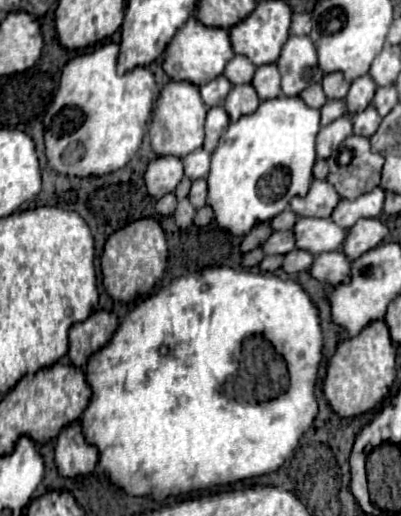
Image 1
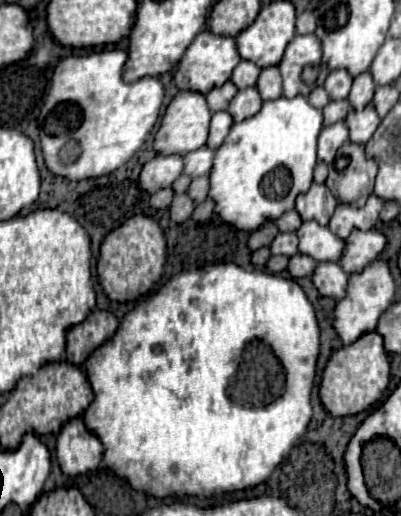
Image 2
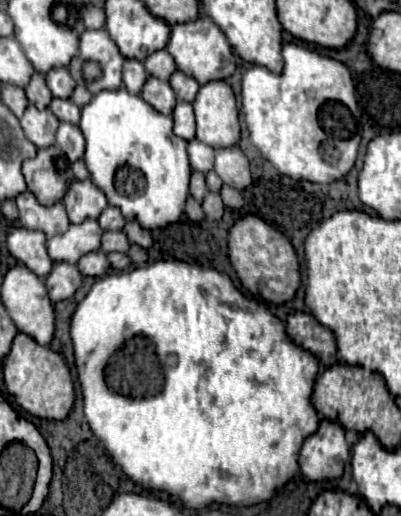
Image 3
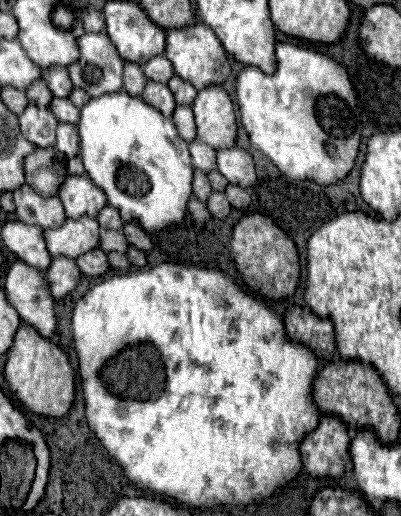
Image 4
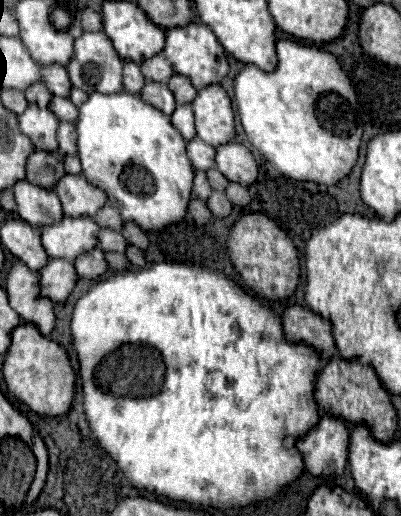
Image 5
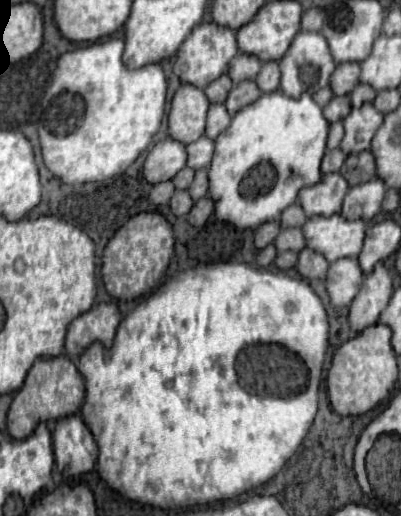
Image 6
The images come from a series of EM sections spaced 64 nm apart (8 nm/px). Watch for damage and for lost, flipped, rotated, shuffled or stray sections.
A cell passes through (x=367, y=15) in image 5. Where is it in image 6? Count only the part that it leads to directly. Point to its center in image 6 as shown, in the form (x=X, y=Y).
(x=17, y=34)

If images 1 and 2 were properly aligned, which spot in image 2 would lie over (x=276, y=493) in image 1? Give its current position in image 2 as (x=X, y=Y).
(x=268, y=501)

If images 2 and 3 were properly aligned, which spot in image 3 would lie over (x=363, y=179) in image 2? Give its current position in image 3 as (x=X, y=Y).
(x=36, y=178)

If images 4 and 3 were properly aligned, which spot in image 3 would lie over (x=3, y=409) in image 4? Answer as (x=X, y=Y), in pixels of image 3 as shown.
(x=2, y=411)

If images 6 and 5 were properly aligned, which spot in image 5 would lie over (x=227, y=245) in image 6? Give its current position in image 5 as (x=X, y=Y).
(x=173, y=245)

